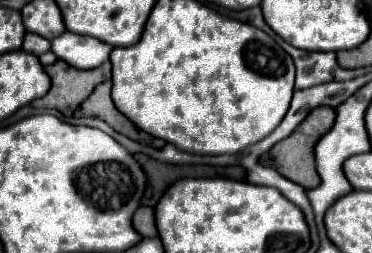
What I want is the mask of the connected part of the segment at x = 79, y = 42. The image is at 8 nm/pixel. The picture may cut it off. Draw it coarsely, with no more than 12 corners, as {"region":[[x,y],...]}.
{"region":[[66,30],[52,52],[74,68],[108,60],[112,46]]}

